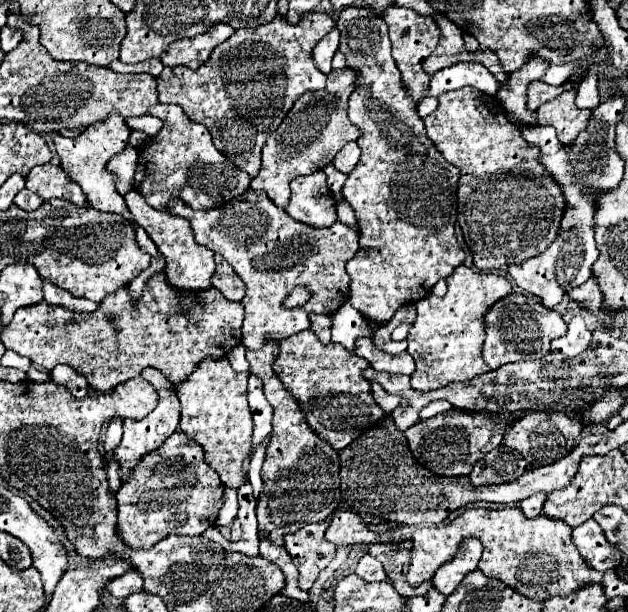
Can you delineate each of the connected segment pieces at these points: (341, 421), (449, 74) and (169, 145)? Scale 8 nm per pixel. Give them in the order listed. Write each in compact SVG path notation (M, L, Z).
M311 329L301 331L297 335L291 335L287 339L279 341L281 353L275 361L275 375L279 375L279 379L283 381L285 389L289 393L295 395L295 399L299 399L303 413L307 417L307 423L313 427L313 431L325 439L333 449L341 451L347 445L351 445L367 427L379 423L381 419L385 419L385 411L375 403L375 399L371 397L371 383L363 377L363 371L369 367L369 363L361 357L357 357L355 353L349 353L343 345L337 343L329 343L323 345L313 333Z
M457 63L457 65L451 65L447 69L441 69L433 75L427 95L439 97L443 91L459 89L465 85L477 87L479 91L489 93L489 95L495 95L499 89L495 77L483 65L479 65L479 63Z
M157 103L151 107L151 111L147 111L147 115L163 121L161 131L157 135L149 135L143 141L143 147L137 149L139 163L133 177L133 189L145 197L147 205L169 211L169 201L181 199L191 209L209 209L221 207L249 189L251 177L245 171L239 171L239 167L235 167L227 157L223 157L215 149L207 127L191 121L179 105Z

